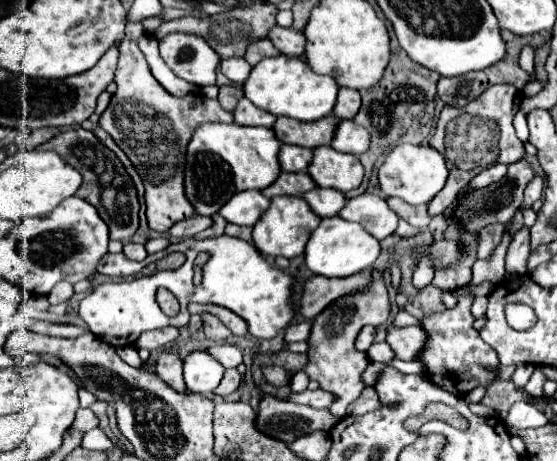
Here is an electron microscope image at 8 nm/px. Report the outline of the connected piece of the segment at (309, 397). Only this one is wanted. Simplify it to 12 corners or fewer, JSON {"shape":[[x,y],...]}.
{"shape":[[323,390],[291,392],[287,402],[329,408],[335,396]]}

